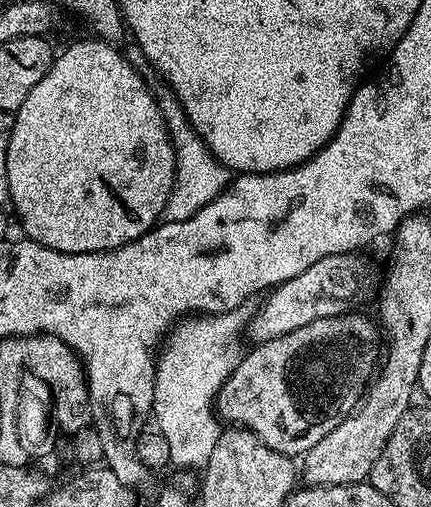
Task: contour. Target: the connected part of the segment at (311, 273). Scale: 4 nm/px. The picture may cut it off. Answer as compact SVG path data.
M359 255L324 256L318 262L309 264L305 272L300 272L298 278L290 278L277 283L271 291L268 301L257 312L251 313L246 325L247 339L252 339L256 344L265 344L267 340L277 340L282 334L290 334L290 330L298 330L298 326L310 326L310 322L318 322L318 318L330 318L341 315L340 303L351 298L355 292L362 288L364 282L364 264L359 260Z

